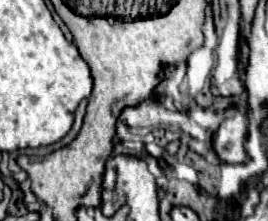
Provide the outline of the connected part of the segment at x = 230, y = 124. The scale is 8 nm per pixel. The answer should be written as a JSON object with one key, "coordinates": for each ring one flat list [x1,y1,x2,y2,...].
{"coordinates":[[237,111,234,117,224,119,216,133,213,149,224,163,240,164,246,161,246,133,248,133,248,117,245,112]]}

